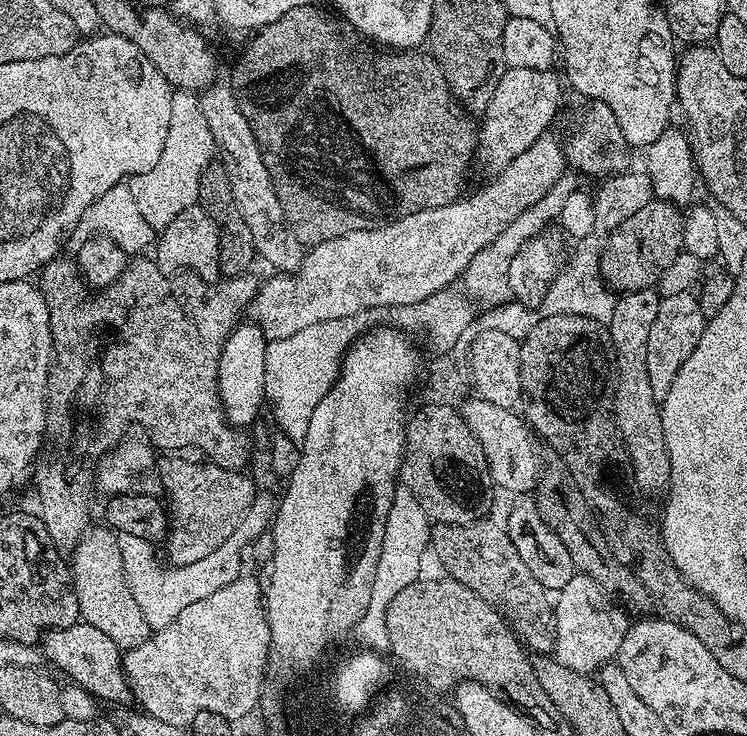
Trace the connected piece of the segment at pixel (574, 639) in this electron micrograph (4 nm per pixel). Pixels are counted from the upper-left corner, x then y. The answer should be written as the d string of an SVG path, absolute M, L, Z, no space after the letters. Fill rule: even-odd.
M577 574L562 586L562 590L555 593L554 611L556 613L556 646L554 658L564 667L574 672L585 674L595 673L605 664L615 661L618 650L622 646L622 638L626 638L630 616L615 599L608 597L596 583L586 575Z

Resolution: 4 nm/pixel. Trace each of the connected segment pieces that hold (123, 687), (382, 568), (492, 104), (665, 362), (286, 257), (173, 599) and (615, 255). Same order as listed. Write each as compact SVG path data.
M77 622L68 628L55 628L43 637L42 656L58 671L65 672L71 683L95 696L97 701L109 700L110 703L116 704L124 695L129 695L130 685L124 676L122 650L95 626Z
M398 486L388 508L386 530L382 538L382 554L378 554L374 586L370 586L370 606L366 606L366 610L360 613L354 629L354 640L356 636L361 649L381 654L388 652L390 634L386 634L386 610L390 610L390 602L394 602L398 593L406 590L406 586L410 586L415 580L421 579L420 563L424 560L424 552L426 556L432 529L433 525L422 510L418 498L414 498L408 488Z
M508 68L499 80L495 81L493 97L490 98L489 105L482 113L484 128L482 124L474 149L475 159L480 159L481 166L488 171L488 174L501 172L503 168L510 166L510 162L514 158L518 158L518 154L522 154L522 150L530 150L530 146L534 146L534 142L538 142L538 138L551 129L548 127L551 126L552 119L555 118L556 111L560 108L560 84L562 88L561 77L559 75L556 77L554 73L555 71L552 70L539 72L525 68Z
M695 291L661 296L654 326L650 326L650 342L646 342L646 374L650 374L650 386L657 402L670 394L670 386L674 386L674 378L678 378L682 362L690 358L694 346L698 346L698 338L702 338L705 323Z
M225 81L214 82L199 93L198 99L206 118L206 126L210 126L210 134L214 134L219 155L224 155L223 166L226 174L230 174L234 206L238 206L242 222L246 222L250 229L257 257L261 261L264 259L272 267L273 273L294 274L302 266L306 245L298 242L294 230L290 230L286 222L286 214L282 214L282 202L278 202L278 194L274 194L274 182L270 182L270 170L266 170L266 162L262 162L258 138L254 138L254 130L250 130L250 122L246 120L231 85Z
M256 499L254 503L250 506L250 510L246 510L246 514L244 515L244 521L240 523L238 526L238 530L234 530L234 534L230 534L230 538L226 541L224 546L218 546L218 550L214 550L214 554L206 554L206 558L198 558L198 562L190 562L189 564L177 564L175 566L167 566L168 568L163 568L162 565L156 561L156 552L154 549L153 541L151 540L143 540L142 538L134 538L133 536L127 537L121 543L120 549L122 550L122 562L124 563L124 573L126 574L126 578L128 579L128 585L132 587L132 593L134 594L134 602L138 602L138 606L142 610L142 614L146 618L146 622L148 623L149 629L155 630L157 628L165 628L166 626L170 626L170 622L174 622L174 618L178 618L178 614L180 611L187 606L190 602L194 602L198 598L207 598L209 594L214 594L214 590L222 590L222 586L226 586L230 582L234 582L235 580L239 580L242 575L242 569L240 569L240 559L244 556L244 551L247 550L248 547L251 546L252 543L255 542L256 539L259 538L260 535L267 533L269 531L270 525L273 520L276 518L276 509L277 505L275 503L272 504L263 504L263 499Z
M655 198L646 202L642 210L636 211L613 232L607 233L605 240L608 241L604 248L602 244L598 256L603 283L617 294L656 288L666 266L670 266L670 262L674 262L674 258L678 258L683 249L683 221L684 212L677 205Z

